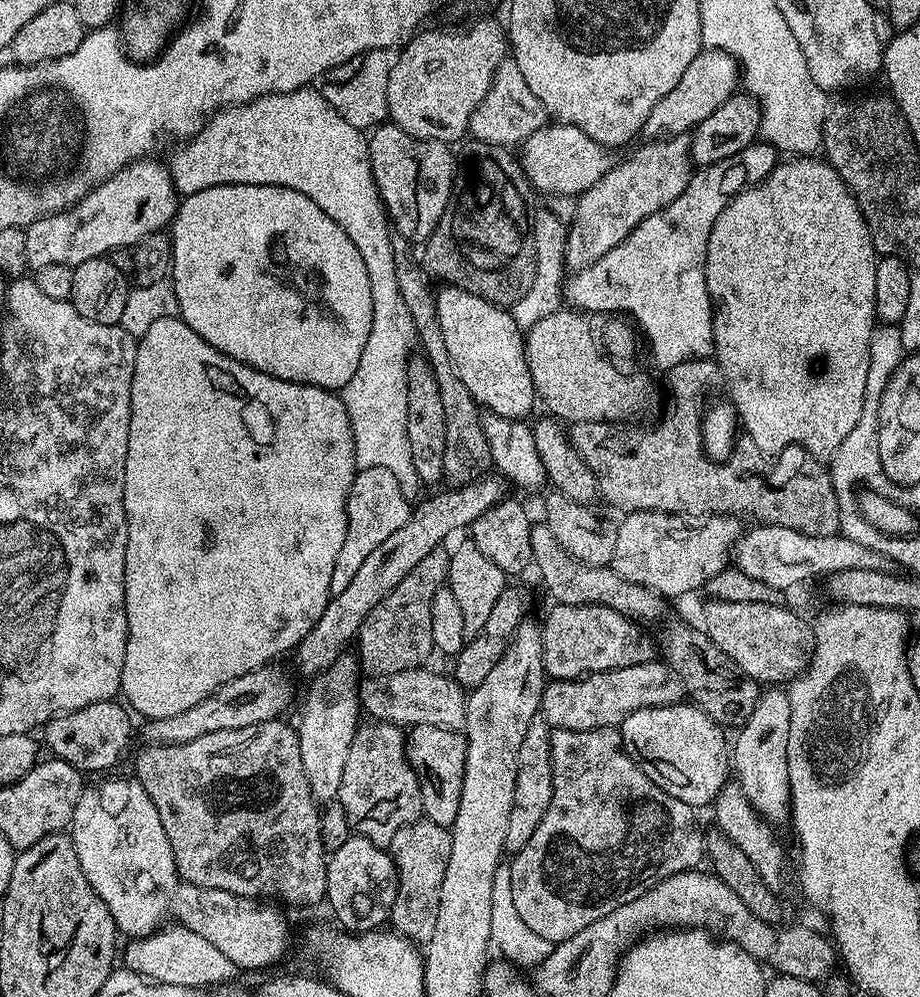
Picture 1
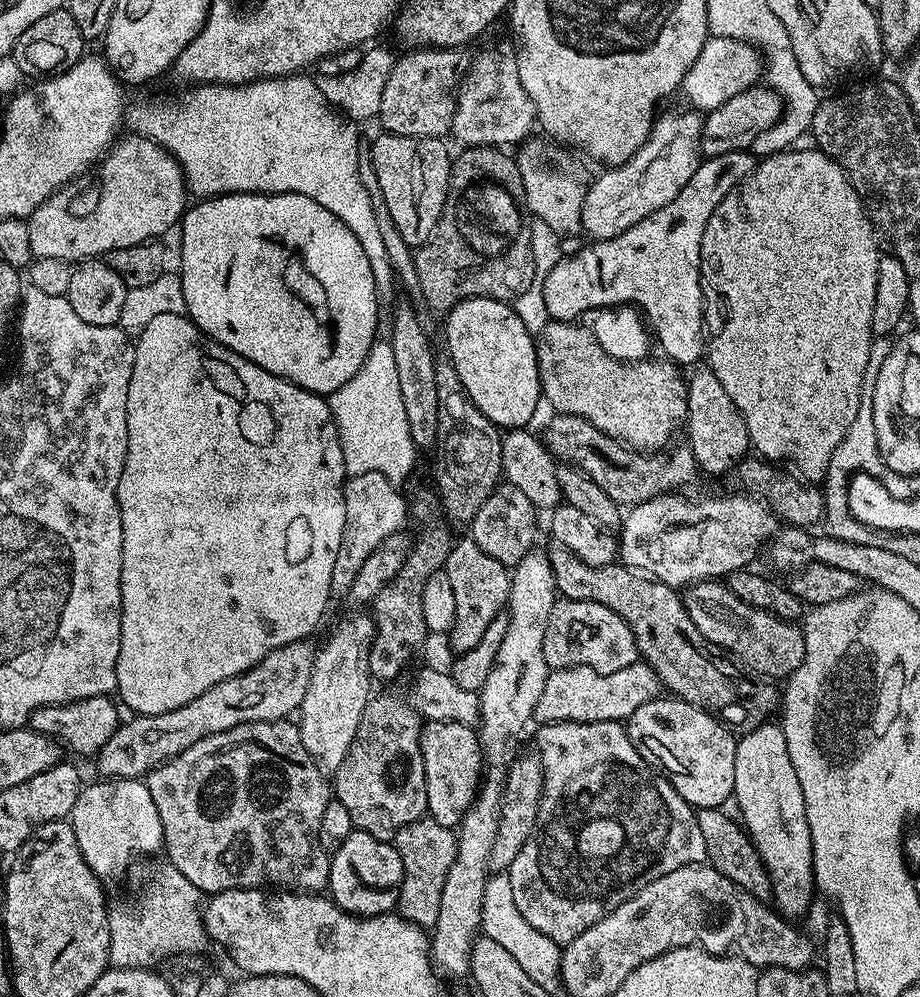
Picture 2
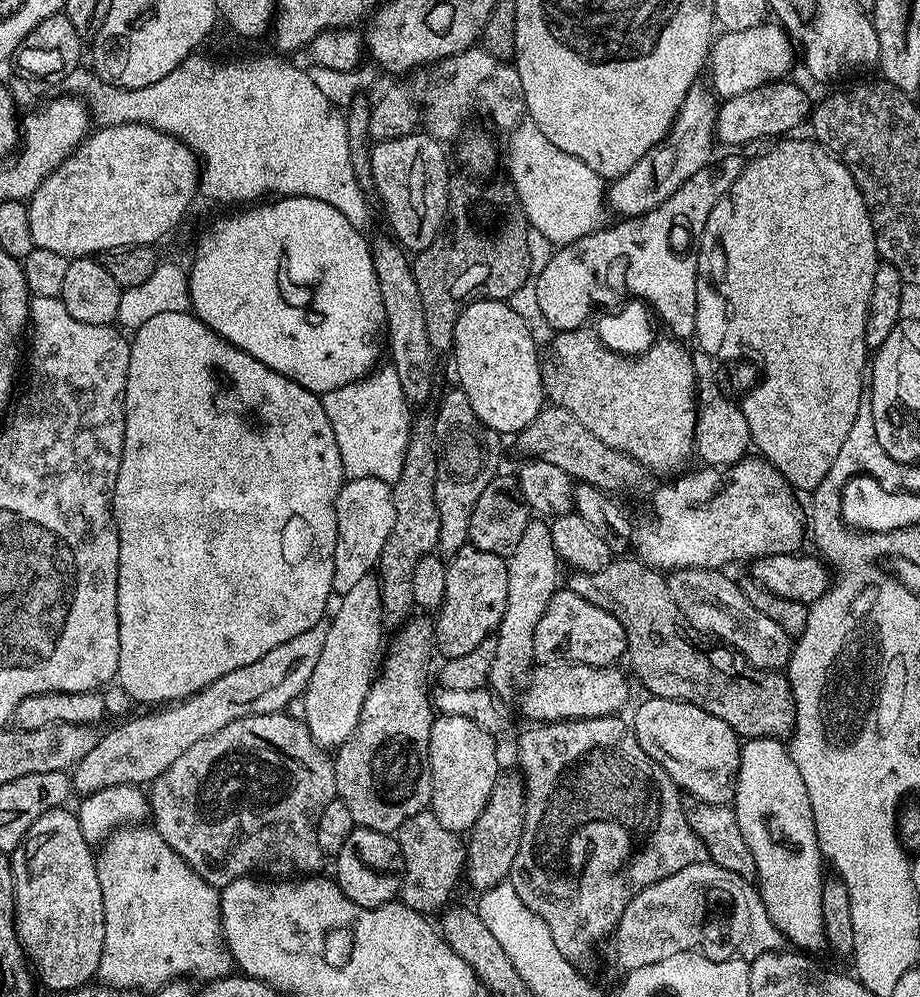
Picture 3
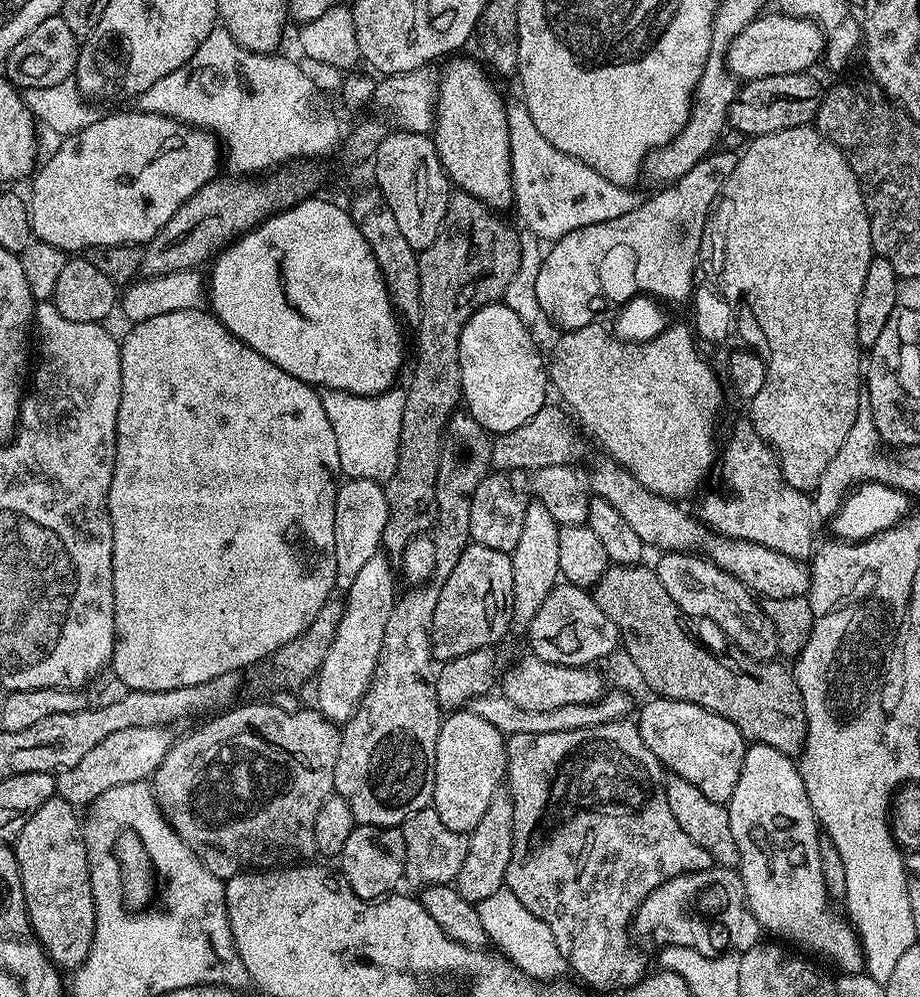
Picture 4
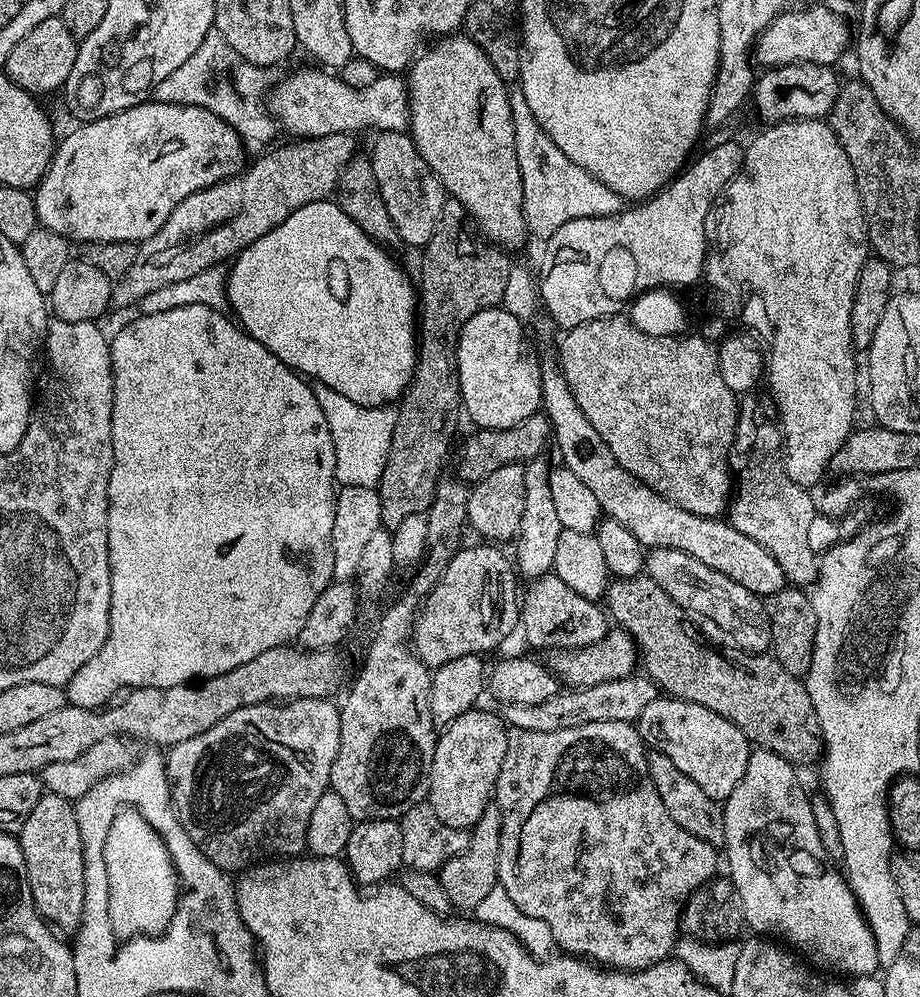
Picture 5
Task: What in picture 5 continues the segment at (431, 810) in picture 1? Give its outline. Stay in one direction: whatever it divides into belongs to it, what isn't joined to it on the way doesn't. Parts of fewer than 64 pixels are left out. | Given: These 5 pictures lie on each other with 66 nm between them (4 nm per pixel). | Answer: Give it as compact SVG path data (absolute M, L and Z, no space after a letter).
M477 706L466 714L454 718L439 733L432 759L432 767L428 770L427 804L434 814L446 822L446 826L467 828L471 830L482 818L482 810L490 807L498 770L502 770L502 758L506 758L509 729L499 715L483 712Z

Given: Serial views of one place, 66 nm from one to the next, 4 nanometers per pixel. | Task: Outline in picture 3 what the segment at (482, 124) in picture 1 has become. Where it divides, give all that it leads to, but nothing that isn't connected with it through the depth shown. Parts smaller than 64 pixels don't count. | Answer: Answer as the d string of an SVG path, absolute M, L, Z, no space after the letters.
M473 46L456 56L437 60L429 72L432 73L428 76L428 89L424 92L424 100L422 96L422 104L426 109L427 135L438 141L449 142L458 135L471 112L485 112L503 130L511 130L525 119L522 78L518 78L515 63L494 58L483 47Z

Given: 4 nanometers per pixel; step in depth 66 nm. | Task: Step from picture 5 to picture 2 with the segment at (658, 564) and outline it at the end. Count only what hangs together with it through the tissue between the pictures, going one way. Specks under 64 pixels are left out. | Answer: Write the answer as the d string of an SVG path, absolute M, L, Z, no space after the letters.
M719 579L702 580L699 584L693 584L683 593L682 596L686 610L690 614L690 622L694 622L697 633L705 636L712 644L717 644L720 648L725 648L747 671L761 678L787 678L792 675L804 657L804 634L795 623L787 620L779 620L773 612L768 612L764 608L755 608L742 598L738 598L728 588L727 583Z

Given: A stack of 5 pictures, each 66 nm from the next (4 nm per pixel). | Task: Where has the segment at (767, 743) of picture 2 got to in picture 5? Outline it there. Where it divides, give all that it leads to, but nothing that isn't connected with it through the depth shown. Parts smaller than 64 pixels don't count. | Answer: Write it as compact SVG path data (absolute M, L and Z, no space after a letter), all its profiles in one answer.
M756 748L749 751L742 782L738 782L727 800L723 801L722 852L728 855L726 876L732 881L732 889L740 901L743 923L747 927L749 924L756 931L753 933L761 937L783 942L799 953L813 969L840 978L876 976L876 968L879 969L881 963L874 934L843 871L824 855L822 838L818 838L818 826L814 826L812 801L809 793L804 793L796 772L797 769L786 758L764 748Z

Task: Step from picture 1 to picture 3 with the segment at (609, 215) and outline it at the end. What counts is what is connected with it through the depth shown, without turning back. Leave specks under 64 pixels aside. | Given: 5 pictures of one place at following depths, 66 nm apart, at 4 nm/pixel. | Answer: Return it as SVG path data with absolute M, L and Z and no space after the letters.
M696 83L686 94L672 129L663 141L651 148L645 156L638 158L630 171L607 185L606 204L611 211L613 208L617 212L617 217L645 216L666 202L666 198L670 198L670 194L674 194L682 182L694 178L694 174L698 174L698 170L705 168L713 159L712 144L716 140L718 100L705 85L704 88L703 83Z

